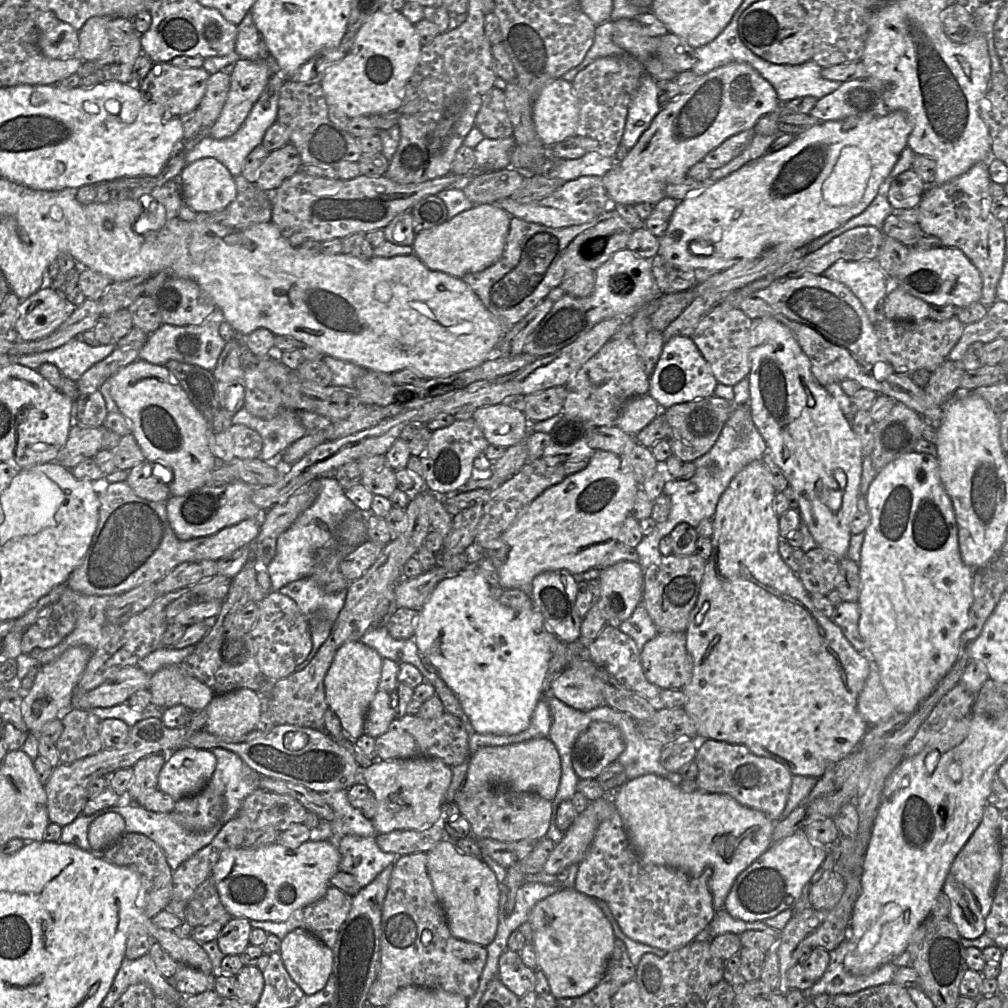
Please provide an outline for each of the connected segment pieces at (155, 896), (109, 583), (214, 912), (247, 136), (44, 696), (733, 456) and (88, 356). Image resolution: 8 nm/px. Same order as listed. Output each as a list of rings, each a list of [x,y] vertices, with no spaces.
[[[124,833],[120,838],[108,846],[102,853],[108,862],[136,871],[141,880],[136,906],[145,916],[152,919],[156,914],[165,910],[171,900],[172,873],[161,848],[149,837],[142,833]]]
[[[126,482],[100,484],[99,520],[91,544],[67,584],[86,595],[117,595],[145,583],[157,583],[183,562],[224,558],[253,542],[259,534],[260,519],[250,518],[225,527],[215,534],[181,540],[170,526],[166,504],[138,497]]]
[[[208,877],[196,888],[186,905],[185,920],[193,928],[215,922],[224,927],[232,918],[220,900],[212,877]]]
[[[279,69],[278,71],[274,71],[269,78],[265,89],[253,105],[249,115],[239,130],[234,135],[225,139],[217,140],[210,136],[205,137],[196,146],[184,154],[186,164],[191,164],[202,158],[211,157],[222,163],[233,177],[241,175],[245,158],[255,147],[262,143],[267,129],[277,121],[280,88],[286,79],[287,78]]]
[[[86,646],[67,649],[58,659],[41,667],[31,690],[24,697],[22,715],[30,733],[38,734],[49,721],[61,717],[72,705],[73,695],[93,651]]]
[[[726,423],[713,447],[706,454],[693,461],[696,471],[691,479],[677,480],[665,475],[663,494],[671,500],[671,511],[668,519],[663,523],[657,523],[653,532],[644,536],[635,548],[639,556],[638,563],[643,570],[660,558],[660,540],[669,535],[676,525],[685,522],[697,527],[703,519],[712,519],[718,501],[732,478],[750,462],[762,460],[768,451],[767,443],[756,427],[753,427],[749,433],[739,434]]]
[[[73,338],[58,348],[17,356],[13,361],[35,370],[44,363],[50,363],[60,370],[62,376],[76,382],[89,368],[115,350],[114,343],[116,342],[93,347],[78,338]]]

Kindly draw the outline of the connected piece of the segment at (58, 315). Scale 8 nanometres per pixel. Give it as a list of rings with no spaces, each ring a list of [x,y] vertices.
[[[44,286],[20,302],[13,332],[23,341],[42,339],[56,331],[75,308],[59,291]]]

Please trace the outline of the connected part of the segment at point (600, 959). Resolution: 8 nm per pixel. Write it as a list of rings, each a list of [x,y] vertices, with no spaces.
[[[561,887],[539,901],[532,909],[529,922],[533,929],[533,946],[538,969],[548,979],[556,998],[582,996],[595,988],[604,977],[616,936],[610,921],[590,897],[574,888]]]

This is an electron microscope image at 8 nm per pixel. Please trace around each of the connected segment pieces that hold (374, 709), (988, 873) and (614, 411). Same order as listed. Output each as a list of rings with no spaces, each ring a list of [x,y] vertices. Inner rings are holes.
[[[377,690],[366,712],[364,734],[375,739],[387,731],[394,719],[396,718],[390,707],[390,694]]]
[[[991,804],[985,807],[979,826],[954,859],[943,885],[943,892],[950,901],[949,918],[962,938],[976,939],[985,931],[985,919],[991,910],[1002,863],[999,844],[1000,814],[1001,811]]]
[[[610,339],[565,385],[567,395],[561,413],[565,418],[581,420],[595,428],[613,427],[627,401],[648,394],[650,375],[632,339]]]

